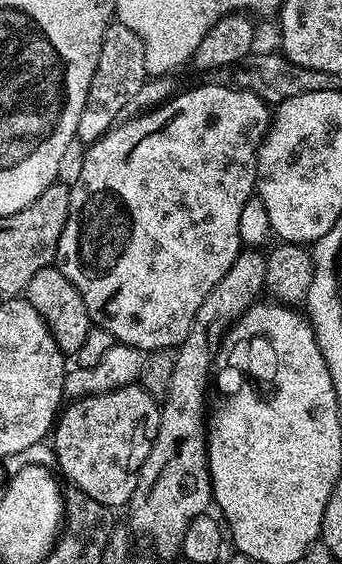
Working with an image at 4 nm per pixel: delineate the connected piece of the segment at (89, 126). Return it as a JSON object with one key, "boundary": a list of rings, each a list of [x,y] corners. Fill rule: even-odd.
{"boundary":[[[112,23],[101,39],[101,55],[97,55],[97,71],[93,71],[93,83],[89,83],[89,95],[77,123],[76,138],[81,142],[94,143],[100,140],[117,122],[117,111],[121,110],[140,90],[149,78],[145,63],[145,47],[129,27]]]}

